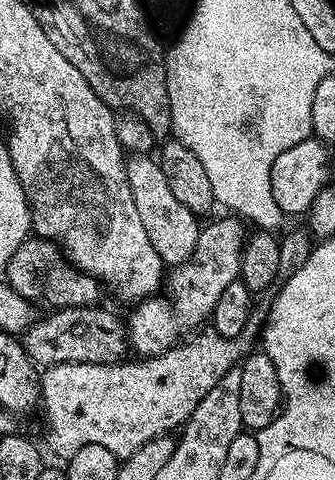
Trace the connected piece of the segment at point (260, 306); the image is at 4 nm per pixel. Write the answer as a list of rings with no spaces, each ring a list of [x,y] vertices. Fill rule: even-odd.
[[[265,292],[258,298],[260,299],[256,299],[250,309],[243,332],[233,338],[220,336],[212,324],[207,324],[200,327],[189,342],[179,342],[162,354],[137,360],[141,362],[64,362],[46,367],[40,377],[41,406],[47,414],[47,442],[50,448],[62,458],[68,458],[83,446],[97,443],[111,450],[119,460],[124,460],[133,455],[147,440],[162,437],[172,427],[178,429],[184,425],[199,401],[203,400],[212,388],[220,385],[232,368],[234,371],[234,368],[252,353],[253,344],[258,343],[265,318],[273,303],[273,294]]]

